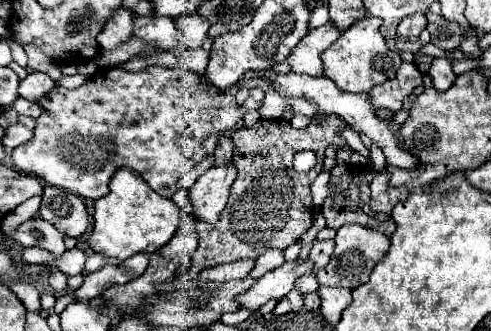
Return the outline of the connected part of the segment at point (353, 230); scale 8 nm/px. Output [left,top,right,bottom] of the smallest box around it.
[318,223,390,289]

